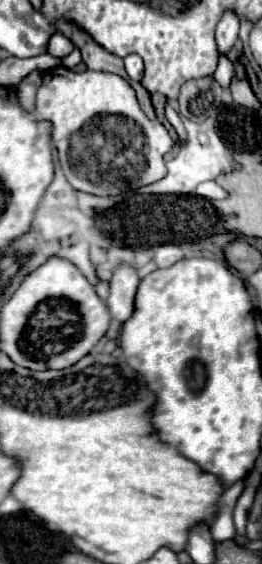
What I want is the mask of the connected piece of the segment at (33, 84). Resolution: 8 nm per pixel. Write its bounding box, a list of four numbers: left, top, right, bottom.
[17,71,41,115]

